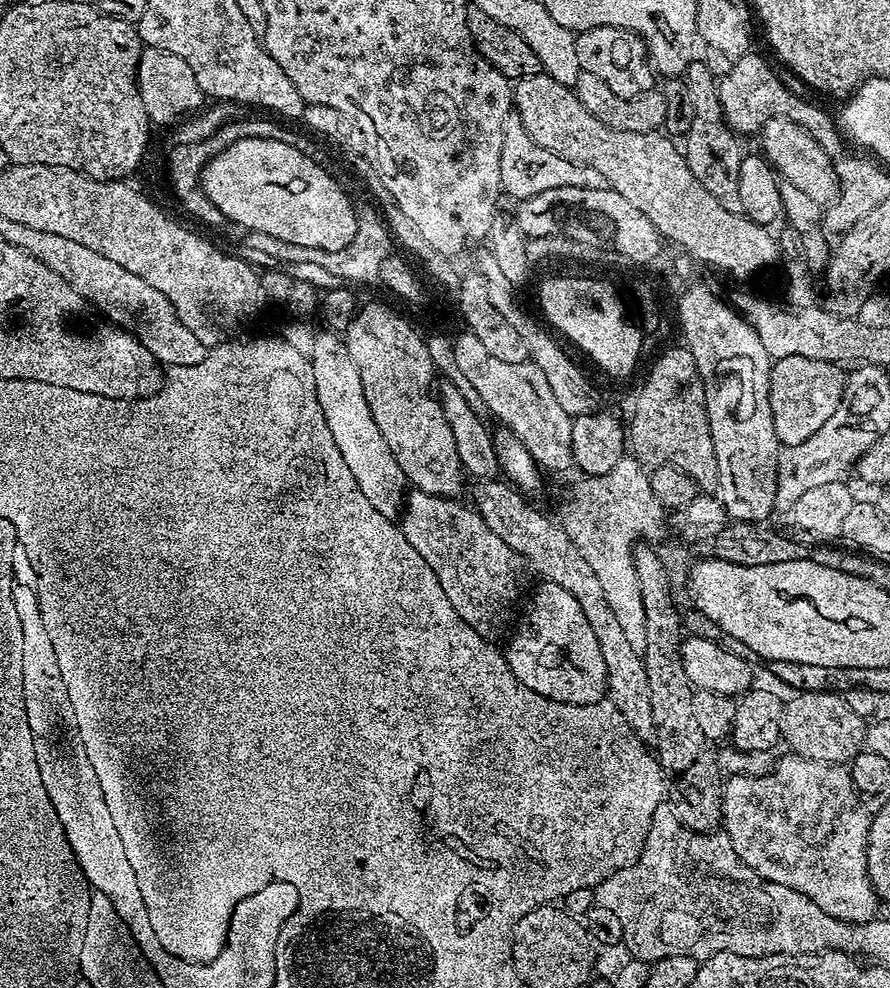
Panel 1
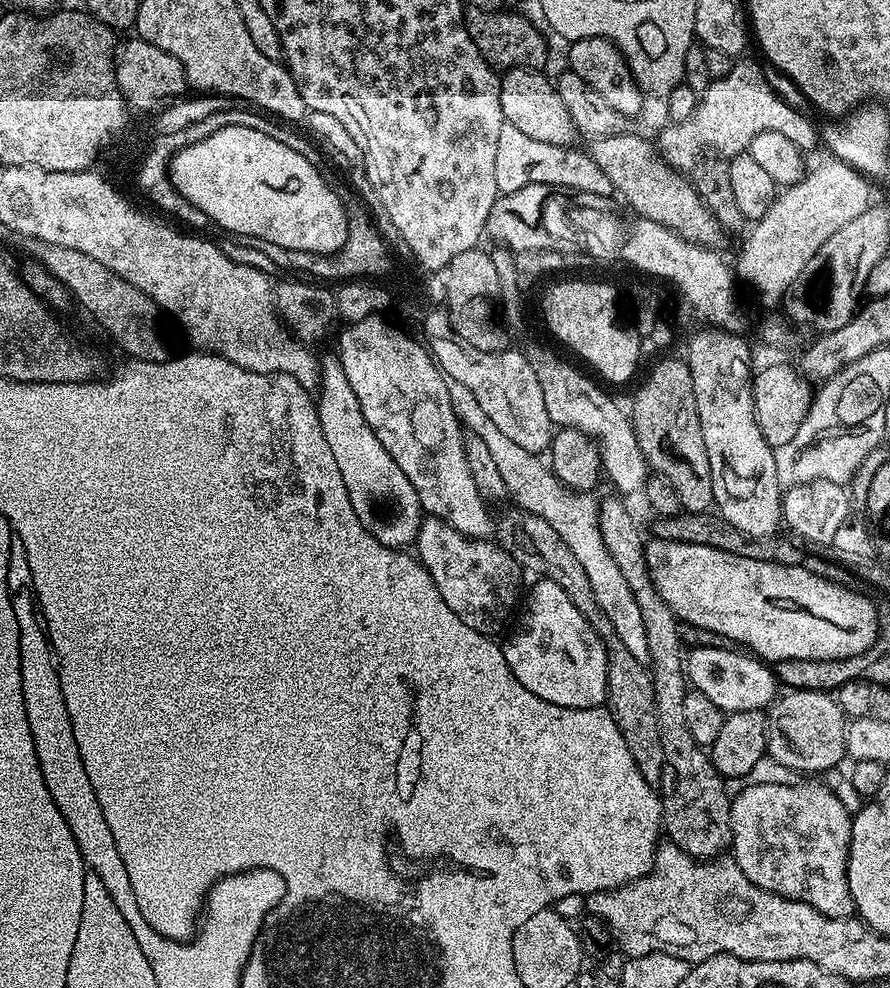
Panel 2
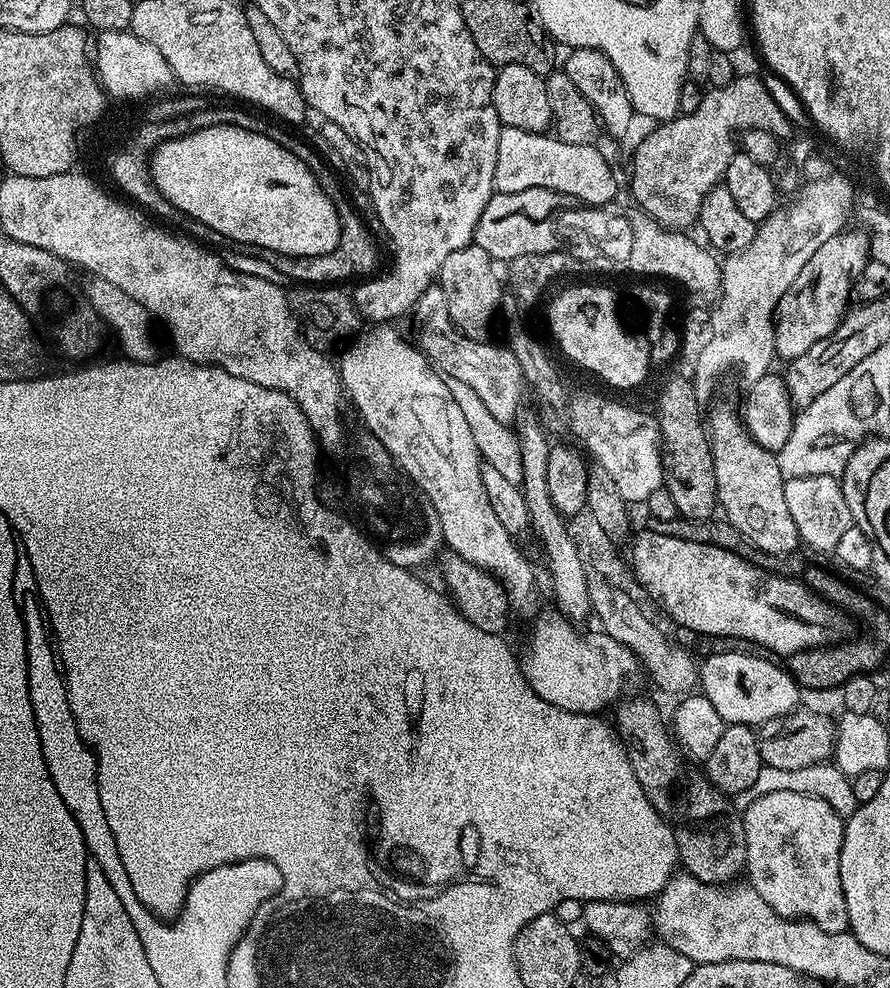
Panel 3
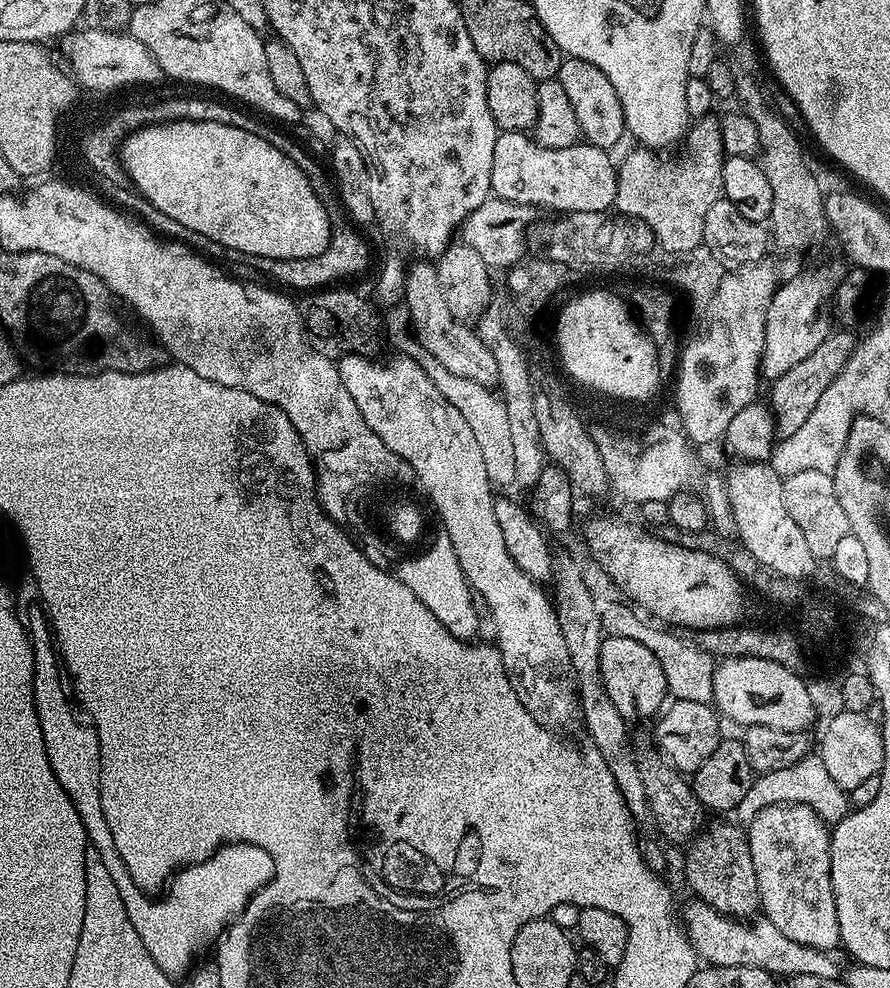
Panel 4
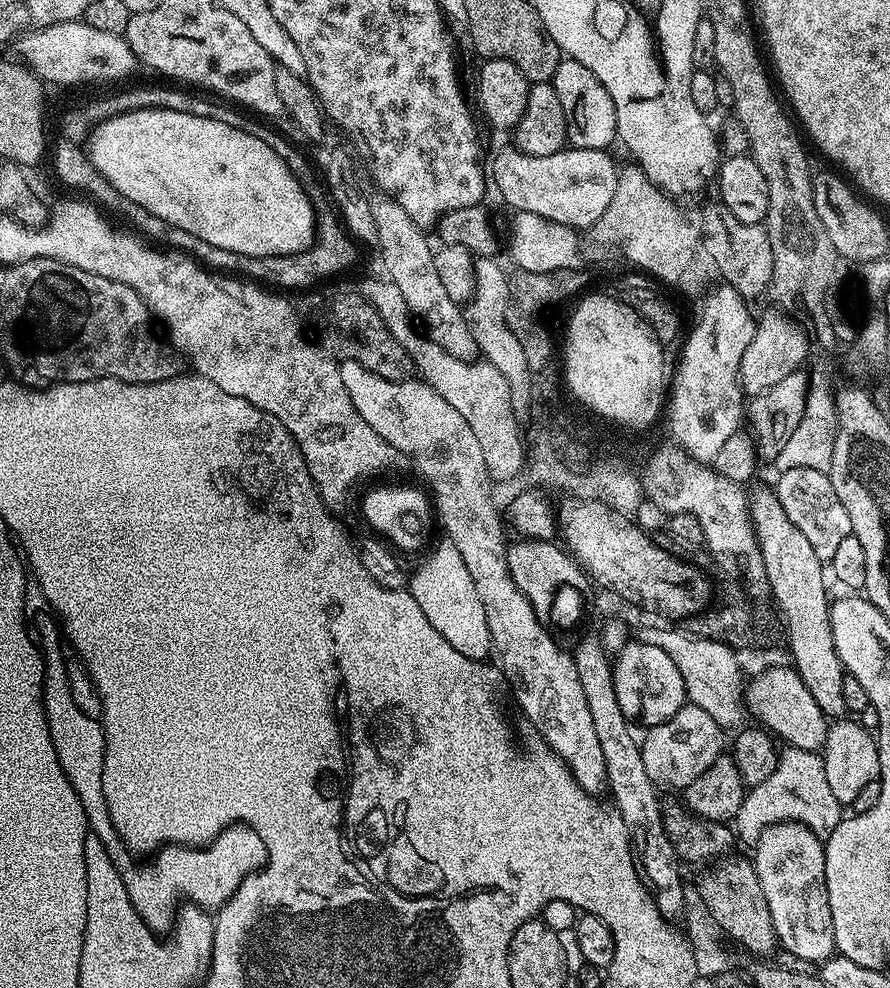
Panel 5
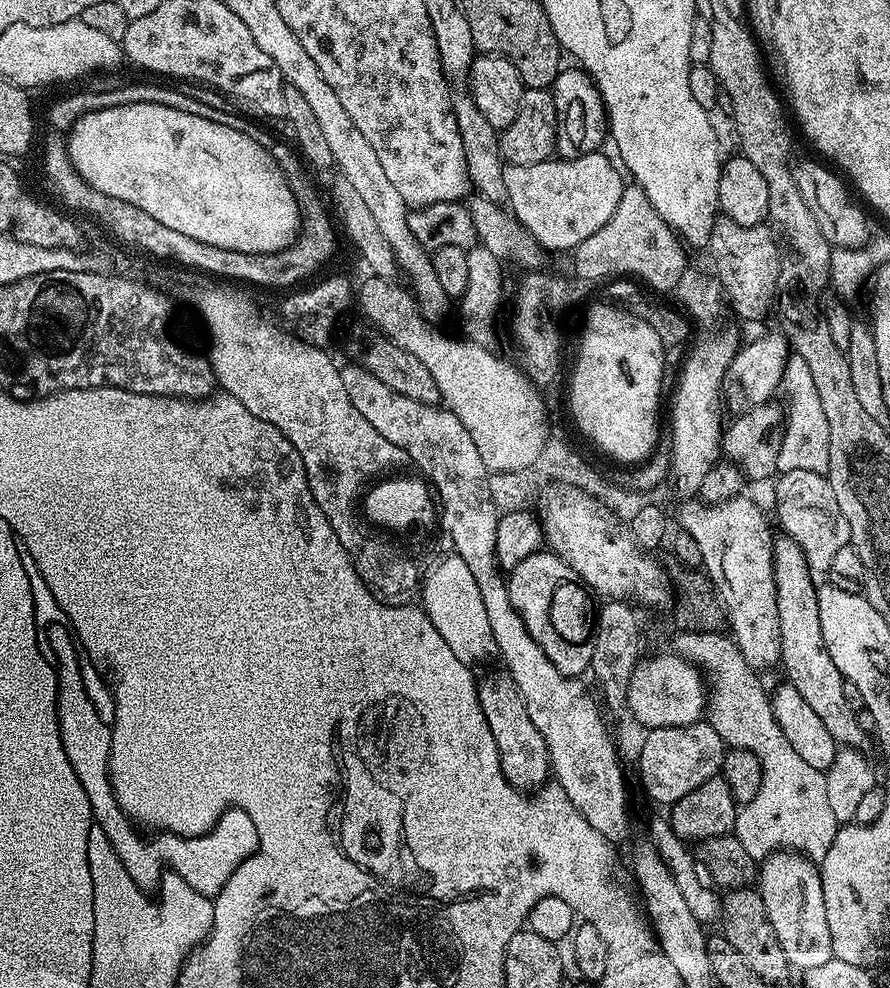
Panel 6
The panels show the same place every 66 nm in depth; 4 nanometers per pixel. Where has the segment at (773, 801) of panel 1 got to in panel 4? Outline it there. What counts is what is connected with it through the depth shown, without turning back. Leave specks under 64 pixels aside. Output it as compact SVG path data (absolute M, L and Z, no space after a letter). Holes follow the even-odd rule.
M776 804L763 809L747 825L750 858L754 858L754 874L758 874L758 894L763 915L786 938L820 952L832 952L841 947L838 930L838 906L830 878L830 828L810 806Z

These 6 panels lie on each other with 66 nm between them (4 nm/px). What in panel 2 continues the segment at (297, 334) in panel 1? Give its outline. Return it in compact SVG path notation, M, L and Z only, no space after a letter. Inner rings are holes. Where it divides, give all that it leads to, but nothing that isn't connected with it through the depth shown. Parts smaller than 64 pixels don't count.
M339 357L321 359L317 412L326 442L330 445L339 473L342 474L343 482L347 486L351 504L357 511L361 511L366 497L396 502L400 508L397 518L391 520L386 532L379 531L377 536L388 548L404 550L411 547L417 541L423 521L421 499L418 498L418 492L406 474L403 474L401 467L398 466L398 462L390 457L390 452L382 442L379 442L376 428L362 413L358 396L350 385Z

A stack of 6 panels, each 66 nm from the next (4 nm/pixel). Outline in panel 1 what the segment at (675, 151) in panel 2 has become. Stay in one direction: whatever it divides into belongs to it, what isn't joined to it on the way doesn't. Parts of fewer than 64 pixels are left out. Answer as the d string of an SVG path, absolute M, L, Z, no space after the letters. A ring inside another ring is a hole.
M749 50L744 56L737 56L733 59L730 72L719 77L718 89L724 121L733 132L756 134L770 118L786 118L800 126L832 161L835 162L845 155L846 141L837 129L837 121L833 113L823 112L818 105L795 96L776 77L775 70L756 53L756 50Z

